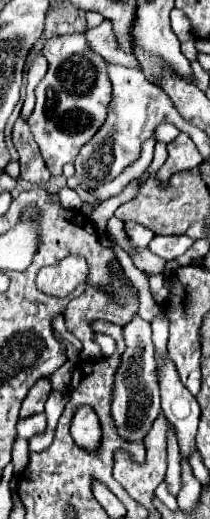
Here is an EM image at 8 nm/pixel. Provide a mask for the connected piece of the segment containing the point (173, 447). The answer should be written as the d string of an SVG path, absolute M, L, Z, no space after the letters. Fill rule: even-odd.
M171 427L171 439L169 439L169 469L167 469L167 477L165 477L167 489L171 491L171 495L177 497L177 493L181 491L183 483L181 483L181 457L179 457L179 445L177 445L177 437L175 431Z

